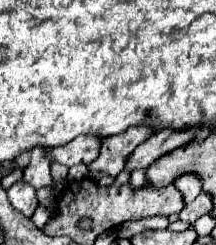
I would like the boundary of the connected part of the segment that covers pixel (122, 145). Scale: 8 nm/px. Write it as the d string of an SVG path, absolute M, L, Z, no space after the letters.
M134 126L128 132L122 132L114 138L106 138L102 142L102 152L100 156L88 166L90 172L108 172L110 176L118 176L124 166L128 156L134 152L138 144L142 144L148 136L154 134L152 126Z

